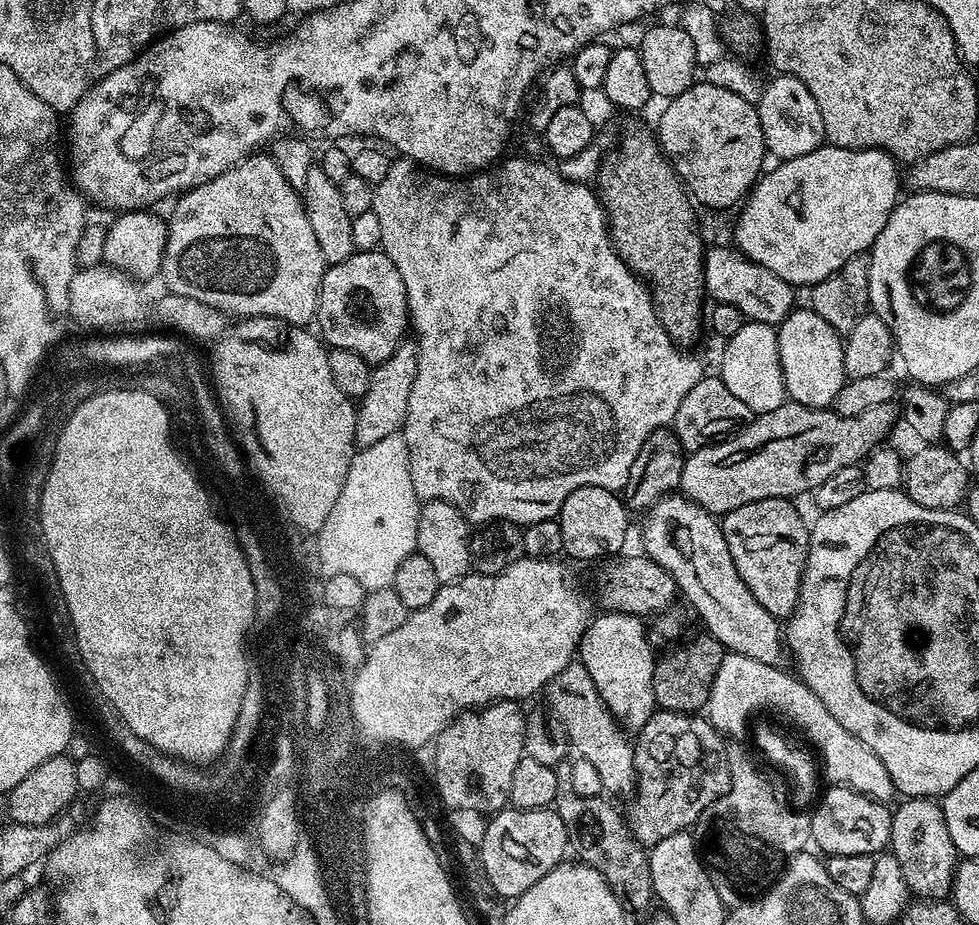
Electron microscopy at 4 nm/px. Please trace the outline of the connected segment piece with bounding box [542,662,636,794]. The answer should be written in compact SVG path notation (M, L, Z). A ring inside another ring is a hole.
M573 662L566 666L548 684L542 693L548 699L547 711L552 712L568 735L571 751L579 759L590 762L598 770L602 778L604 792L628 792L634 788L636 778L636 750L629 733L615 720L602 698L598 694L598 686L594 686L594 678L586 674L586 666Z

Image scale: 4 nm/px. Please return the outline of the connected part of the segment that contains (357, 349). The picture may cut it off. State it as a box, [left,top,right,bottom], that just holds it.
[315,250,410,366]

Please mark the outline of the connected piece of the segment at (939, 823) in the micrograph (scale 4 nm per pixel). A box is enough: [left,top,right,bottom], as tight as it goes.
[890,796,958,898]

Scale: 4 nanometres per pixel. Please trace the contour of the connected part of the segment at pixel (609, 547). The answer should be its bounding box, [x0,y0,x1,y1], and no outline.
[558,486,629,561]

